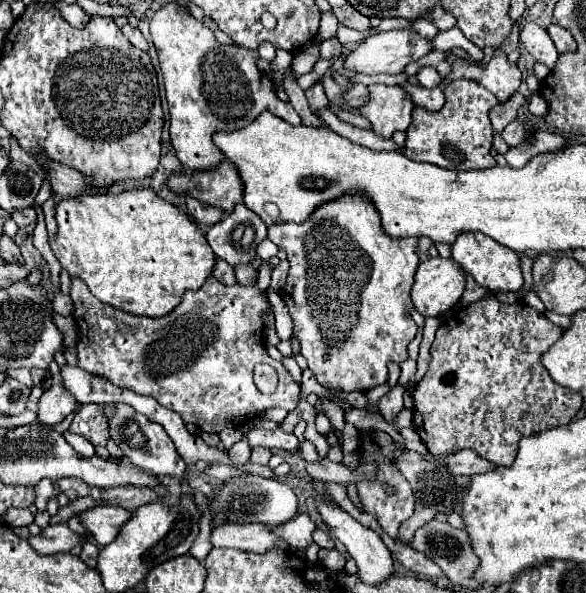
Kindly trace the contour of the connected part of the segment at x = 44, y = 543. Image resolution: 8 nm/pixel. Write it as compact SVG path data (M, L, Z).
M65 523L49 525L41 531L39 537L29 537L31 547L41 555L71 551L75 545L83 543L83 537L79 533L73 533Z

